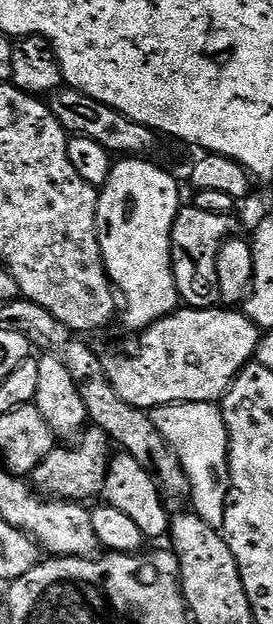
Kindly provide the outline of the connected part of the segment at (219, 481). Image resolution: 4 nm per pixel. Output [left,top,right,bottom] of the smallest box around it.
[151,402,229,527]

